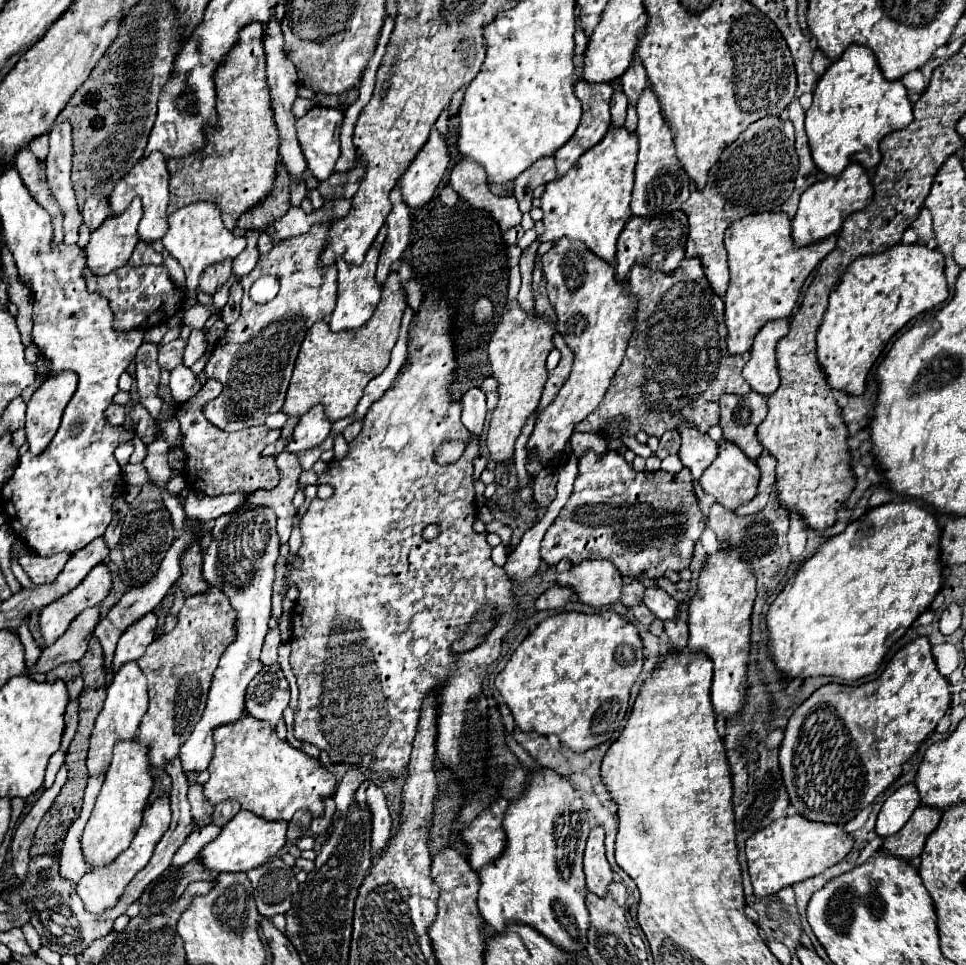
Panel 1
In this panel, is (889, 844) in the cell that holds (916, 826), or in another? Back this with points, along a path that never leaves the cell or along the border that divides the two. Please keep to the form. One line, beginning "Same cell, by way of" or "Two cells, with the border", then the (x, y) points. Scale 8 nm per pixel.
Same cell, by way of (903, 839)

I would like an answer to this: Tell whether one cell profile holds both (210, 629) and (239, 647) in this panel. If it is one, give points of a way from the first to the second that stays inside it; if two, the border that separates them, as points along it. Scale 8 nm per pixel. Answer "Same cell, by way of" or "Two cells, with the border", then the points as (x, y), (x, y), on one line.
Two cells, with the border (213, 678), (225, 647), (233, 639), (233, 623), (236, 621), (236, 613), (233, 611), (228, 597), (222, 592)

